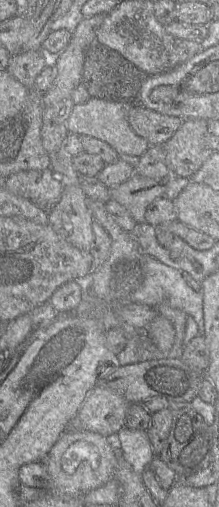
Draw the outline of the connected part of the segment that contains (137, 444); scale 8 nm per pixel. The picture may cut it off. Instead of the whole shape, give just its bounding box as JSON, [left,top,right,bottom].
[115,426,155,475]

